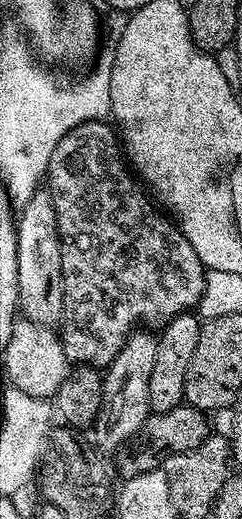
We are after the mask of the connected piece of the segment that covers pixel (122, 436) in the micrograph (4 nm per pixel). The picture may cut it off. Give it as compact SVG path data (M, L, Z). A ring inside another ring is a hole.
M135 330L124 342L120 354L116 354L116 358L104 369L102 401L92 425L92 433L95 446L109 454L116 453L123 443L130 441L151 414L148 378L152 378L152 362L156 362L157 345L158 338L153 331Z

